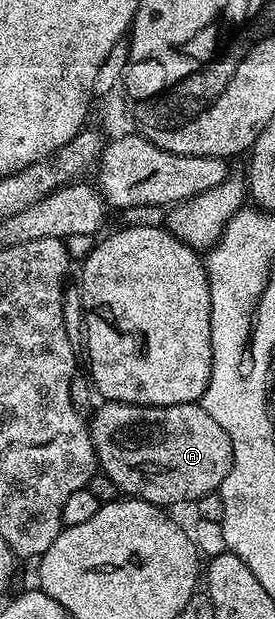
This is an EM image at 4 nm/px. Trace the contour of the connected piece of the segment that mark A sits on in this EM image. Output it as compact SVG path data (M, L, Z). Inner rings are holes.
M110 400L104 401L102 404L104 406L92 418L89 418L89 429L95 445L95 456L102 473L104 470L108 480L111 481L108 483L124 495L141 498L145 502L153 503L154 506L164 508L172 508L171 506L177 505L178 502L195 504L205 495L216 493L225 480L225 476L229 476L229 468L233 465L233 444L229 440L229 432L225 432L225 428L221 428L221 424L217 424L217 420L213 420L213 416L209 416L209 412L205 412L202 404L190 402L189 404L173 404L172 406L131 406L127 402L112 402Z

